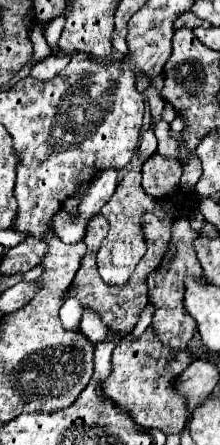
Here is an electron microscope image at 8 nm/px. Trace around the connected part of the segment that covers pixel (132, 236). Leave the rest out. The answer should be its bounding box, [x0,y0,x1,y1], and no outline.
[98,172,196,286]

